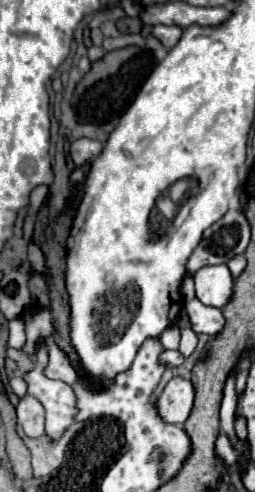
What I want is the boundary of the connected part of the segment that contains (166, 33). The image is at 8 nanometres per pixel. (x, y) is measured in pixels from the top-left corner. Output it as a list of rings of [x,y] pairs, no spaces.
[[[156,24],[152,28],[152,34],[166,46],[166,48],[172,48],[180,36],[182,36],[182,28],[180,26],[164,26],[164,24]]]

